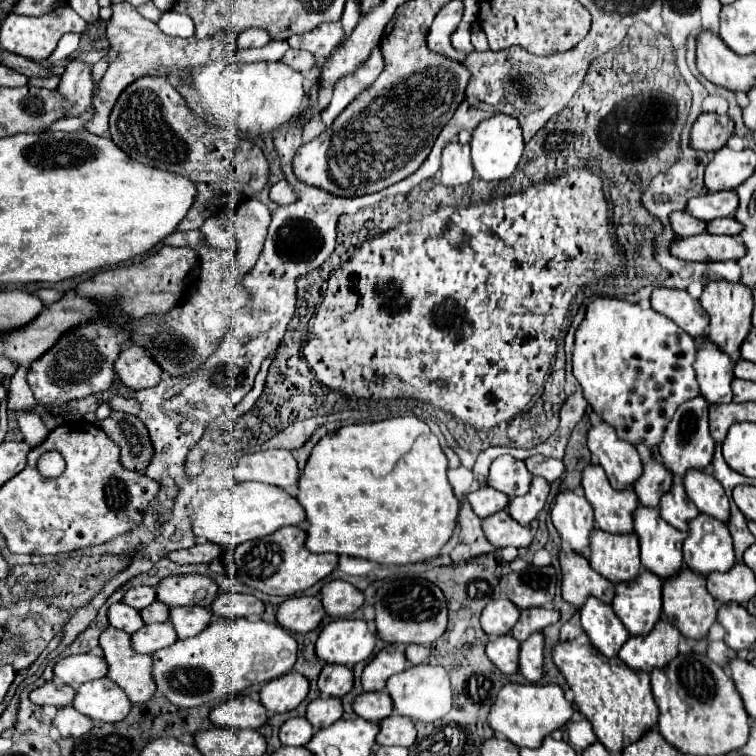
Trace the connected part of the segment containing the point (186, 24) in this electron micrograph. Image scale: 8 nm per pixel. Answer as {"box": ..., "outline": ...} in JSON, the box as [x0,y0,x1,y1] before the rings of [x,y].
{"box":[156,10,194,38],"outline":[[[166,10],[156,24],[168,36],[186,38],[186,36],[194,34],[194,22],[192,22],[192,18],[188,18],[186,14],[178,14],[174,10]]]}

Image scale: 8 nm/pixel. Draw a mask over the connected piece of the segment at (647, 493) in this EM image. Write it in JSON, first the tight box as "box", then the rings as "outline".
{"box":[634,458,672,508],"outline":[[[650,458],[648,464],[644,464],[644,474],[634,486],[634,492],[638,496],[640,506],[646,508],[658,508],[662,494],[672,486],[672,474],[662,466],[658,458]]]}

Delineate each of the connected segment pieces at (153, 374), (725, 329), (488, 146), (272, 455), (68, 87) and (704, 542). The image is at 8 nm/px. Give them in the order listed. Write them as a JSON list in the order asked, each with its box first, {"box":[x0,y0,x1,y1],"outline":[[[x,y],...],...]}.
[{"box":[114,346,162,392],"outline":[[[140,346],[124,348],[114,362],[114,372],[124,386],[136,392],[156,386],[162,374],[160,366],[150,356],[146,356],[144,348]]]},{"box":[700,280,754,362],"outline":[[[710,280],[704,286],[702,298],[700,298],[702,308],[706,310],[706,314],[710,316],[710,332],[708,332],[708,340],[712,344],[716,344],[724,354],[730,356],[732,362],[740,360],[740,346],[746,340],[752,322],[750,322],[750,314],[752,314],[752,306],[754,306],[754,298],[752,292],[742,286],[740,282],[728,282],[728,280]]]},{"box":[470,114,524,182],"outline":[[[496,114],[496,116],[480,122],[480,126],[472,134],[470,148],[472,148],[474,170],[482,180],[490,182],[490,180],[510,178],[524,154],[524,138],[522,138],[520,122],[516,122],[516,118],[506,116],[506,114]]]},{"box":[234,450,300,488],"outline":[[[262,450],[240,458],[234,468],[238,482],[264,482],[278,488],[298,484],[300,470],[292,452],[288,450]]]},{"box":[58,60,92,116],"outline":[[[72,60],[62,74],[58,92],[68,104],[72,104],[70,110],[66,110],[66,116],[84,114],[92,104],[92,66]]]},{"box":[684,514,736,578],"outline":[[[700,514],[698,518],[690,520],[690,524],[692,526],[690,526],[688,538],[684,540],[684,564],[692,572],[696,572],[704,578],[708,578],[708,574],[712,574],[712,572],[728,572],[736,562],[728,528],[722,522],[718,522],[716,518],[708,518],[706,514]]]}]

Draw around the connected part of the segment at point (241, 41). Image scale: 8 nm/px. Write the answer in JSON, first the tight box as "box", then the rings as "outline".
{"box":[238,28,270,48],"outline":[[[248,28],[238,36],[238,46],[240,48],[260,48],[266,46],[270,42],[270,34],[266,30],[256,30],[256,28]]]}

